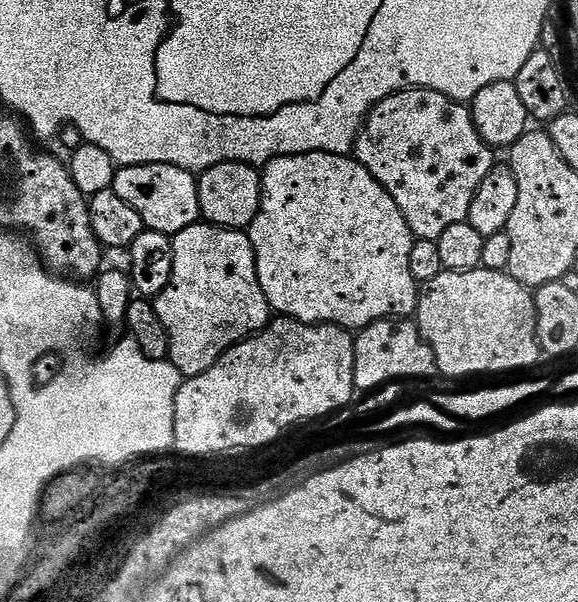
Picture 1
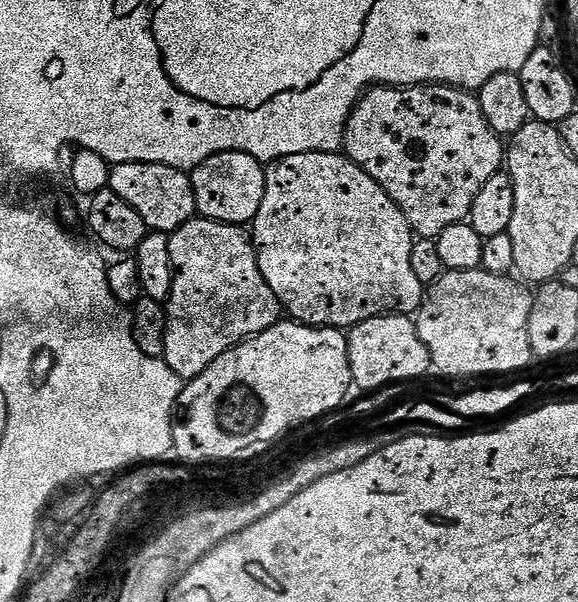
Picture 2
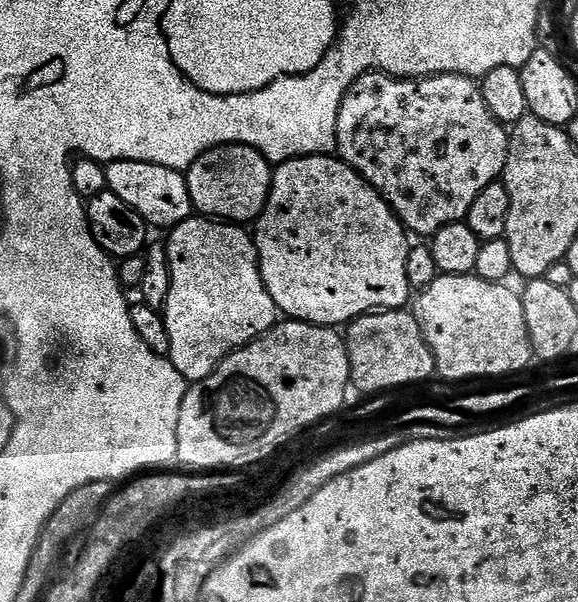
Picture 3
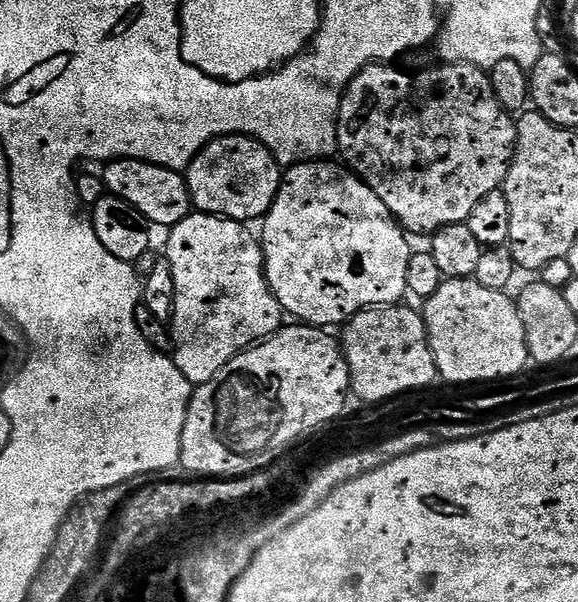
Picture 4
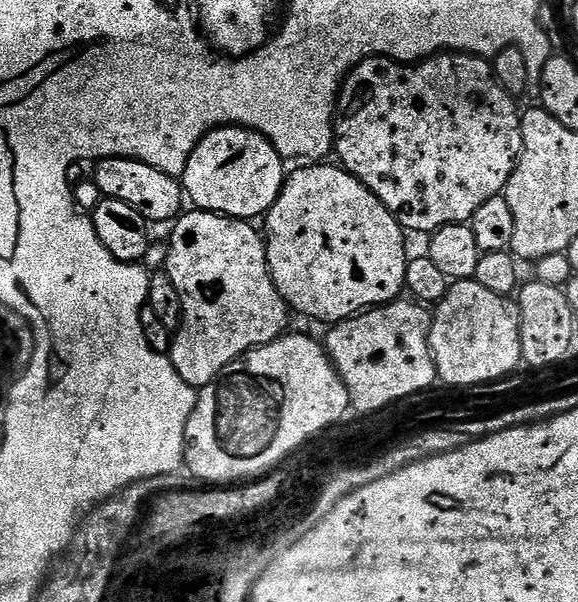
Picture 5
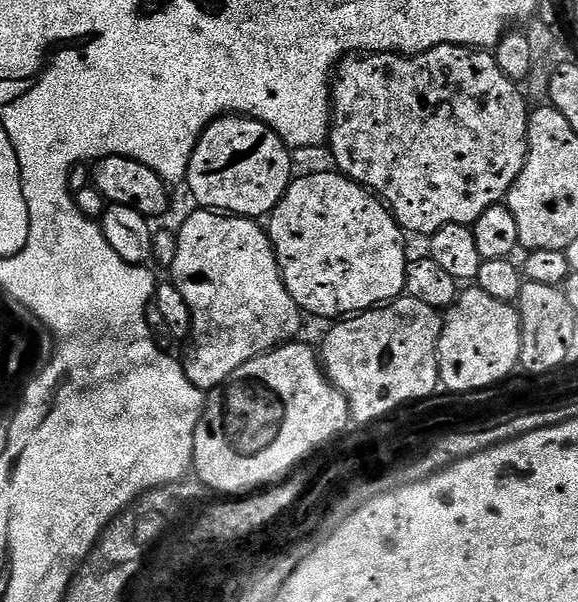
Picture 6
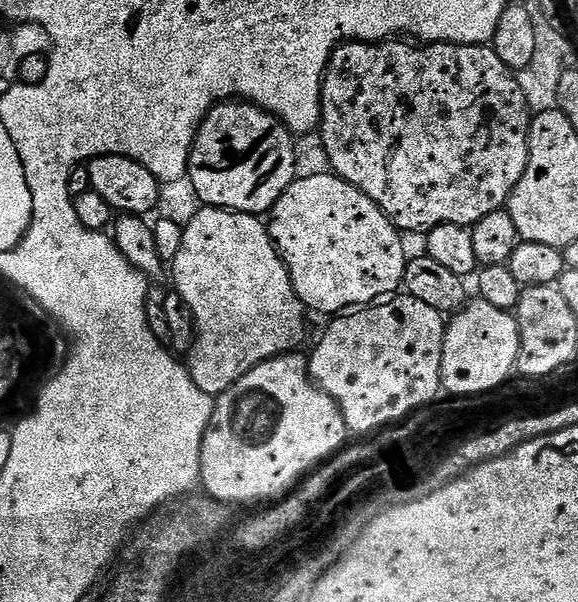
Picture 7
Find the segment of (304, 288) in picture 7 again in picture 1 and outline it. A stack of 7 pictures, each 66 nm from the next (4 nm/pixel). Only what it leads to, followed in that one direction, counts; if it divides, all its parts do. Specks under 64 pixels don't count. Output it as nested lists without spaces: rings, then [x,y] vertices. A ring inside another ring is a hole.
[[[303,152],[297,156],[275,156],[273,160],[263,165],[260,181],[262,182],[260,209],[246,231],[256,255],[258,282],[273,313],[290,320],[300,320],[303,324],[334,324],[337,328],[345,330],[359,330],[368,324],[389,318],[415,317],[418,285],[414,274],[410,274],[410,250],[414,243],[412,231],[402,210],[398,210],[398,202],[390,198],[387,190],[370,174],[370,170],[362,167],[359,160],[351,155],[339,156],[333,152]]]

